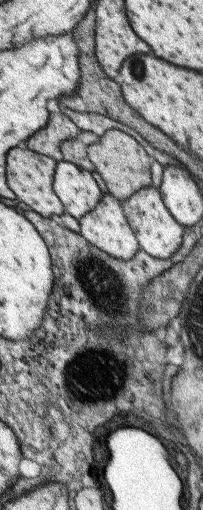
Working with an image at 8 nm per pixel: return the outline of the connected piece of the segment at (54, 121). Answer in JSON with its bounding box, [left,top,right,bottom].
[24,113,79,161]

